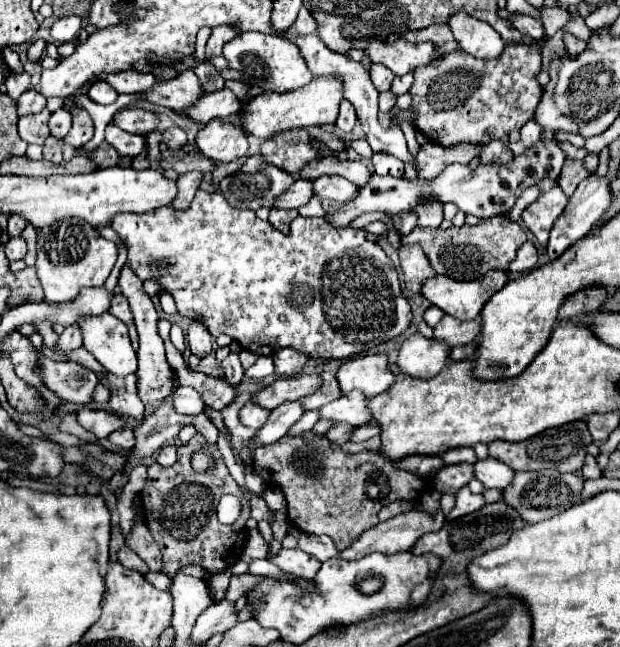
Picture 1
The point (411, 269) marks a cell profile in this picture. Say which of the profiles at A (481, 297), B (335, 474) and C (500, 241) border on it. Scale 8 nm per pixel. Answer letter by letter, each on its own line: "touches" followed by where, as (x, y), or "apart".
A: touches (424, 281)
B: apart
C: touches (424, 254)

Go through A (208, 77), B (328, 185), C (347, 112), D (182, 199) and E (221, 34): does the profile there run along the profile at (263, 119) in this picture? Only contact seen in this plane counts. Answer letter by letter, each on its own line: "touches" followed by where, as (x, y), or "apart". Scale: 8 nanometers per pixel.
A: apart
B: apart
C: touches (339, 110)
D: apart
E: apart

